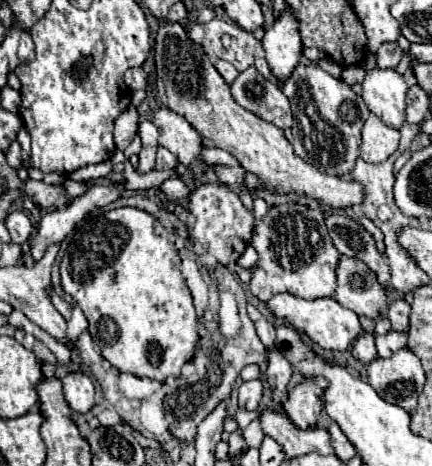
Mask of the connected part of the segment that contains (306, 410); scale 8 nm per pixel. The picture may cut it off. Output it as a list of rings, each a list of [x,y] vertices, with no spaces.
[[[304,379],[300,385],[288,391],[284,411],[298,429],[310,429],[316,425],[322,411],[322,401],[318,401],[318,393],[322,393],[322,385],[326,385],[326,381]]]

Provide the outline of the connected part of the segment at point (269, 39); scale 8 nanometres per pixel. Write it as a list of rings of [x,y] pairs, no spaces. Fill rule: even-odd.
[[[286,9],[266,31],[262,45],[266,49],[266,61],[270,65],[270,71],[280,83],[286,83],[302,55],[298,21],[290,13],[290,9]]]

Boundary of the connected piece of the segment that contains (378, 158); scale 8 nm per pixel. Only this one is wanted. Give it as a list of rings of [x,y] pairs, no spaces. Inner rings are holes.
[[[370,115],[362,129],[362,147],[360,157],[368,163],[382,163],[392,153],[396,153],[400,143],[400,133],[386,127],[376,115]]]

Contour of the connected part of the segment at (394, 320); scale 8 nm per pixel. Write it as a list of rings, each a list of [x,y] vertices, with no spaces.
[[[396,299],[388,307],[388,319],[394,331],[402,331],[402,333],[408,331],[408,315],[410,315],[410,305],[404,299]]]

